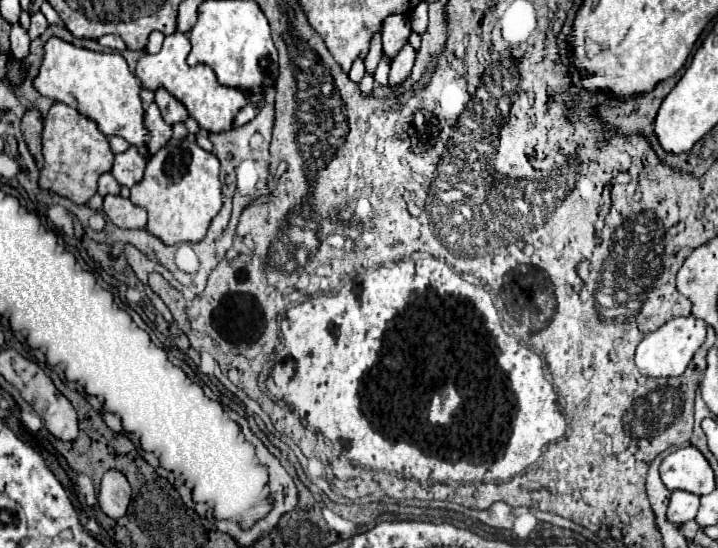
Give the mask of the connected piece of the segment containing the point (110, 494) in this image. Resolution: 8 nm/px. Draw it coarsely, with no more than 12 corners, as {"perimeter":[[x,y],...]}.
{"perimeter":[[118,470],[102,476],[98,504],[110,518],[126,514],[132,490]]}

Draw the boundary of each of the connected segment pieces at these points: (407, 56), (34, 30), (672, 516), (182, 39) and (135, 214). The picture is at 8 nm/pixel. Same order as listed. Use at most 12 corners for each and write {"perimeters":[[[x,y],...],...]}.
{"perimeters":[[[410,44],[398,52],[390,66],[388,84],[398,90],[414,66]],[[42,12],[32,16],[28,36],[32,40],[42,36],[48,22]],[[674,490],[666,518],[682,526],[696,516],[700,496]],[[186,34],[136,64],[142,88],[166,88],[208,132],[232,128],[248,94],[188,66]],[[106,196],[104,214],[118,228],[146,228],[146,210]]]}

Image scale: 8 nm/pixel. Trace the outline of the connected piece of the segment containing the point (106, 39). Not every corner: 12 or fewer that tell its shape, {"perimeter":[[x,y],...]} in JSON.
{"perimeter":[[112,34],[98,38],[98,44],[114,48],[126,50],[126,44],[122,38]]}

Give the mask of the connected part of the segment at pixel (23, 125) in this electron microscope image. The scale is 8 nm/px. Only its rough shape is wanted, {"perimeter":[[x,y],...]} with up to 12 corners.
{"perimeter":[[36,108],[22,116],[20,130],[34,156],[42,166],[42,118]]}

